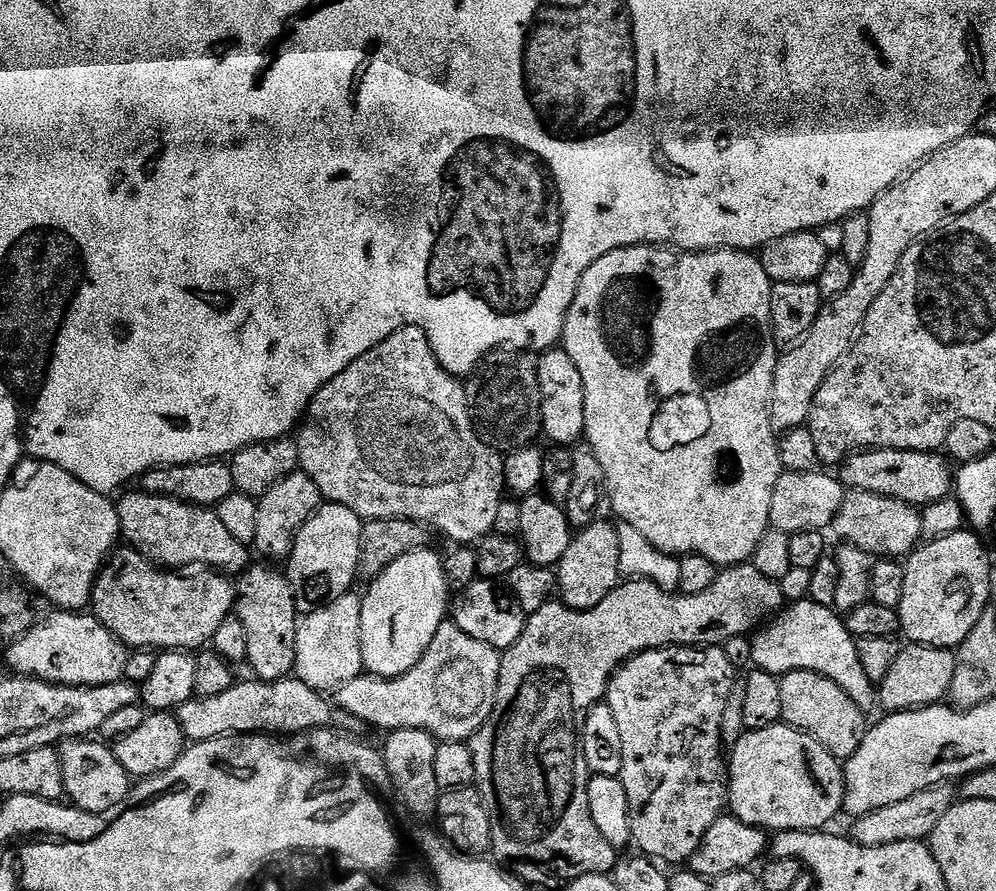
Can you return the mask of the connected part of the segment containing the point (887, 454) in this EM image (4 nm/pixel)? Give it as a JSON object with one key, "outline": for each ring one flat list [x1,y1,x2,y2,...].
{"outline":[[867,449,852,453,839,465,838,479,847,491,881,494,923,508,949,497,954,474,947,463,939,453]]}

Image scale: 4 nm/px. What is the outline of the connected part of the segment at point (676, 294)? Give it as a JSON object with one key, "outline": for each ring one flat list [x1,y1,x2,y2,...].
{"outline":[[637,244,635,248,619,248,594,262,582,274,578,282,578,290,574,294,574,302,566,314,564,323,564,334,562,347,566,354,578,366,578,374,582,374,582,390,586,390,586,426,584,427,584,440,587,447,592,449,593,454,598,458,604,475,604,488,606,489,606,500,612,503,614,511,620,515,619,519,625,524,634,526,642,538,646,538,659,552,666,552,670,556,681,557,688,554,702,554,702,558,710,558,718,566,735,566,737,564,749,563,762,540,762,534,770,531,770,508,774,497,774,486,778,482,782,471,780,466,780,446,778,433,772,429,770,414,768,413,768,399,772,396,772,383,774,382,774,370,778,359,778,345,772,336,772,319,770,318,770,302,772,301,772,280,763,269,759,255,748,250,713,250,710,252,681,252,673,250,668,246,649,246]]}

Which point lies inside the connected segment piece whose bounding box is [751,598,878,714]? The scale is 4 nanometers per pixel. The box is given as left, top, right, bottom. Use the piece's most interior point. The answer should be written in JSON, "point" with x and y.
{"point":[804,637]}

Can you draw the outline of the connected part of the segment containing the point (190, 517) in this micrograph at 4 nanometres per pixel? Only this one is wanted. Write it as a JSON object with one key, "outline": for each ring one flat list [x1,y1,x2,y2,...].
{"outline":[[139,490,127,492,119,497,121,500,116,504,121,537,153,564,165,570,188,570,191,564,200,564,196,566,208,570,227,570,232,574,245,572,249,568,249,545,231,536,215,510,165,496,151,496]]}

